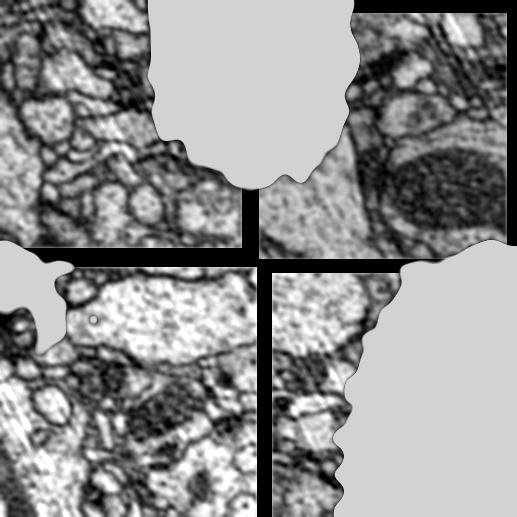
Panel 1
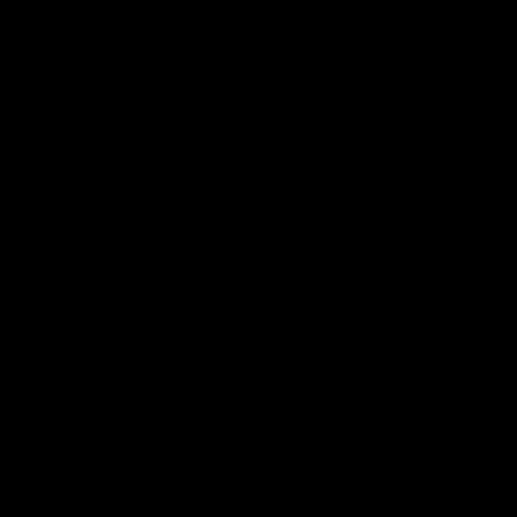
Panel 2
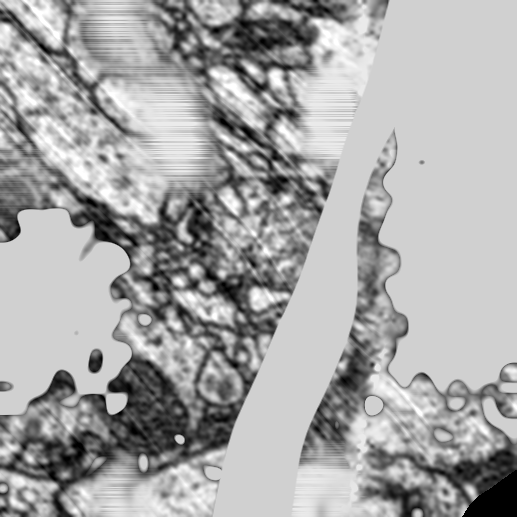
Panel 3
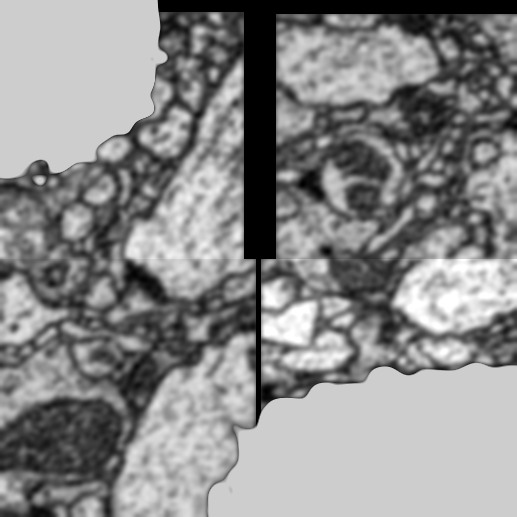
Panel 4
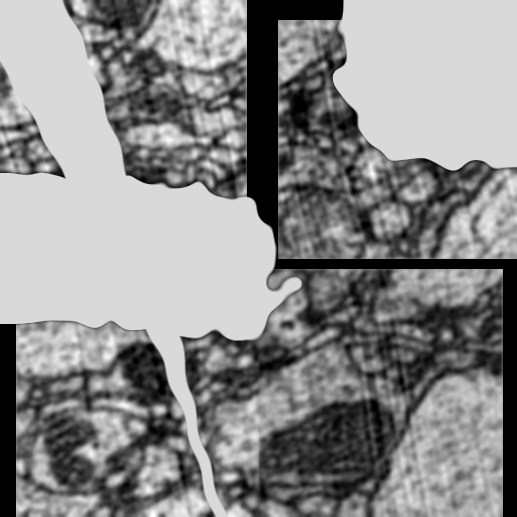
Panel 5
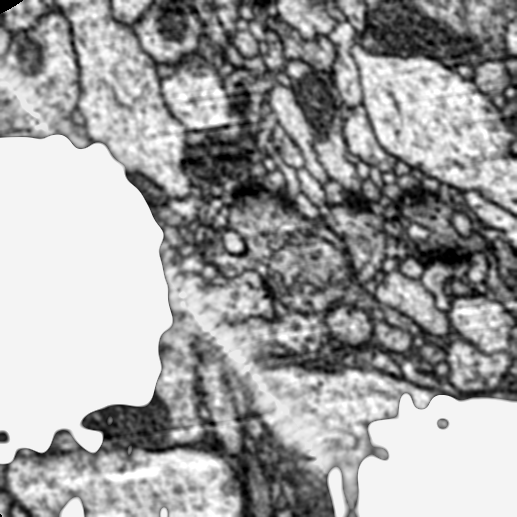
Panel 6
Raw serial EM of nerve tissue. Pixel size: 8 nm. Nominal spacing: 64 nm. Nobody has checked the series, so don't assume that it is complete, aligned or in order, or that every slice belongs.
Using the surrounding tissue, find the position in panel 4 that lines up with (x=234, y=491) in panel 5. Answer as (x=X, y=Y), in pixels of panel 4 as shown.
(x=489, y=230)

